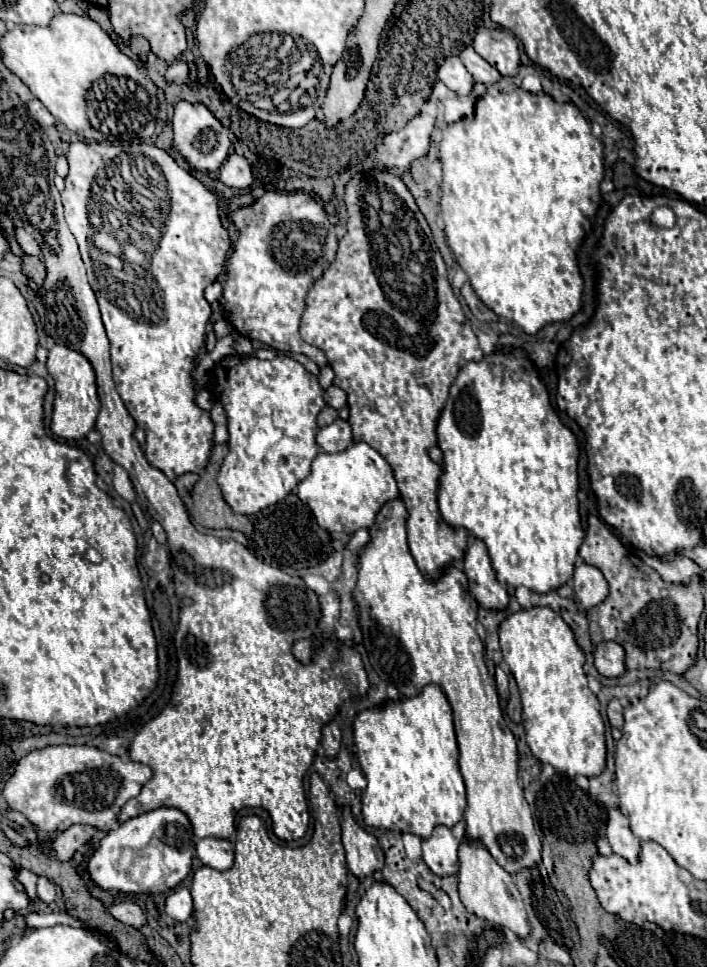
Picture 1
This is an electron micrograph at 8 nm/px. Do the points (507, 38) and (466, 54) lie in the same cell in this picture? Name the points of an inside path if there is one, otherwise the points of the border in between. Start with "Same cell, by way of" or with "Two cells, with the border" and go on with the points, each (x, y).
Two cells, with the border (472, 46), (502, 76)

